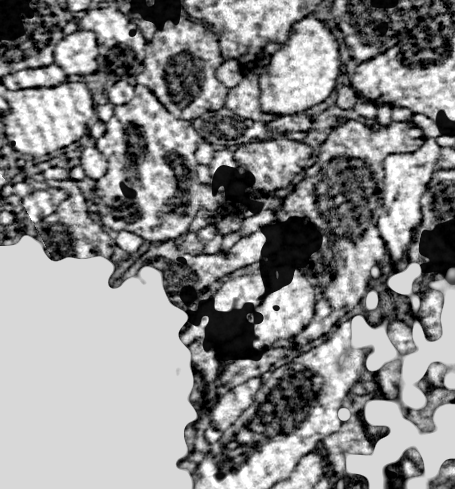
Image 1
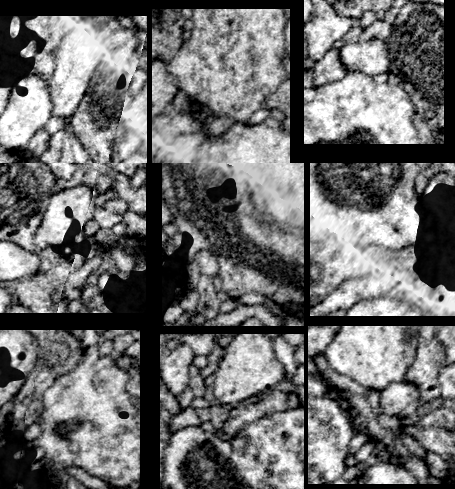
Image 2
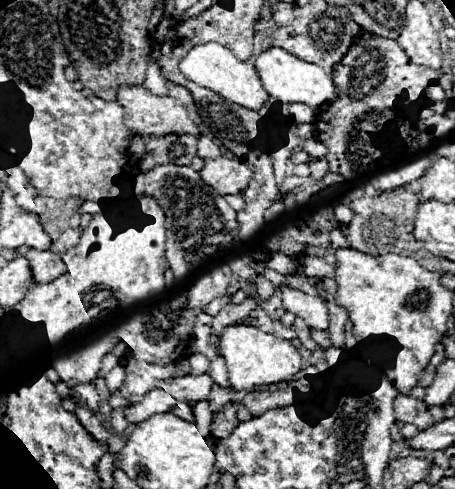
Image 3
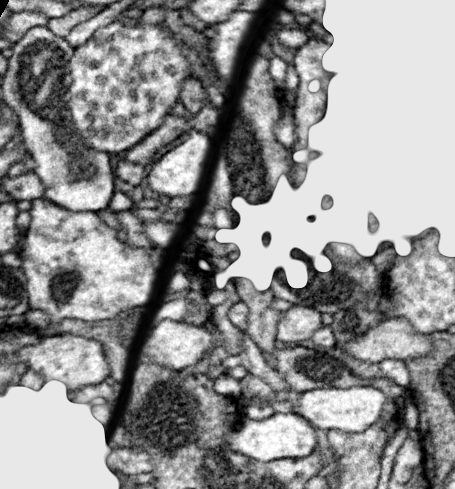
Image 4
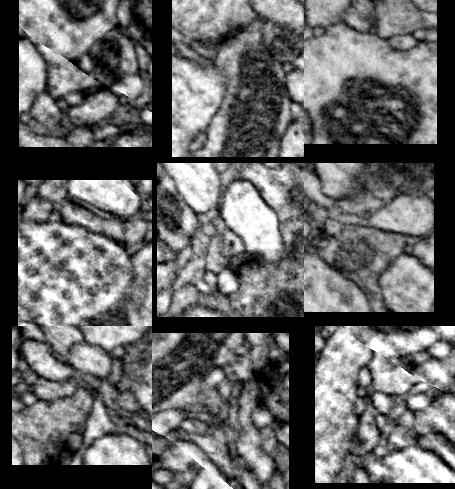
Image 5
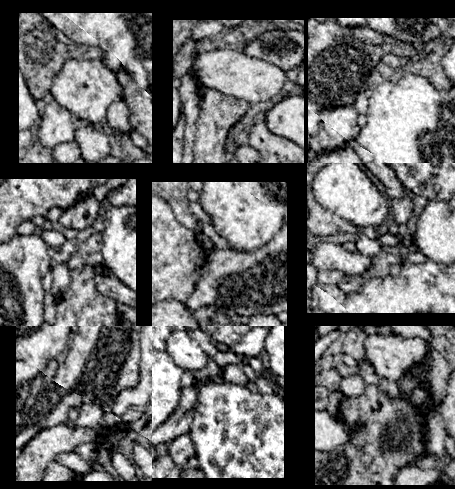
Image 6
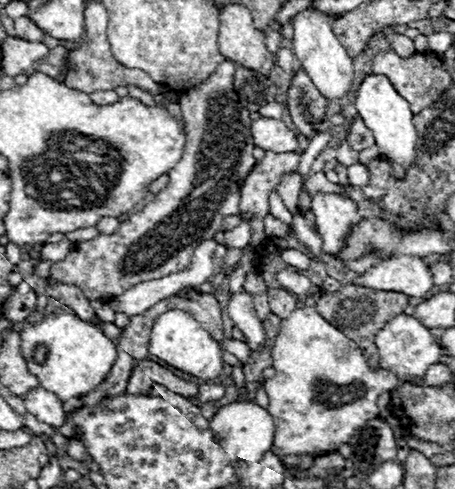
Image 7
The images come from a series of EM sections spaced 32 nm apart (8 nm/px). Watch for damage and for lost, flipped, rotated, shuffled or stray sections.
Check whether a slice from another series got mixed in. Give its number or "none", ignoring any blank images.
1

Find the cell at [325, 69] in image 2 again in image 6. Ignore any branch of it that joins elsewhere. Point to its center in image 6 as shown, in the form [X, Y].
[330, 139]

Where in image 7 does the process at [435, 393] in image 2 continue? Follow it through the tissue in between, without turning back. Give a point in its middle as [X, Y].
[9, 368]

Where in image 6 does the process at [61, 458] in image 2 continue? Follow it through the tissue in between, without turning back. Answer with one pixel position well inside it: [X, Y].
[136, 19]

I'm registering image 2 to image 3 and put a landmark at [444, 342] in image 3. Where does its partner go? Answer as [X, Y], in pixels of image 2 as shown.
[75, 474]

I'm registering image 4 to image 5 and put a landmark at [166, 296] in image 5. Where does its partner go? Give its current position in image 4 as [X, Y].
[242, 324]

